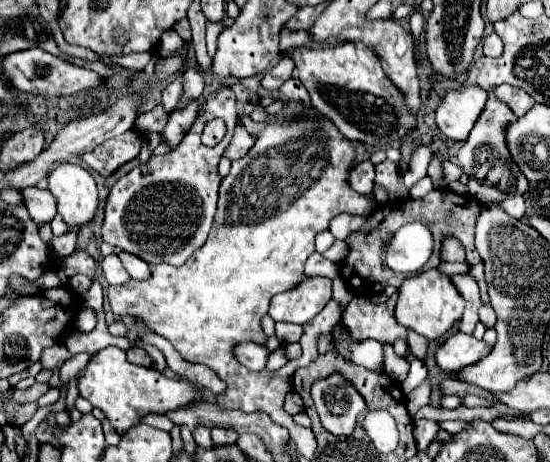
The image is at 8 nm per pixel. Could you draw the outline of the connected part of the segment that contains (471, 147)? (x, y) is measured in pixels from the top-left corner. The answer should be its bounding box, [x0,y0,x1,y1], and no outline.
[457,91,529,203]

